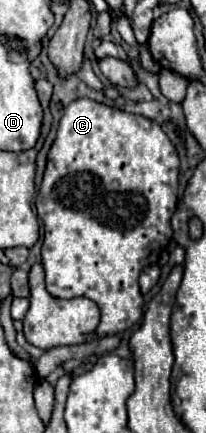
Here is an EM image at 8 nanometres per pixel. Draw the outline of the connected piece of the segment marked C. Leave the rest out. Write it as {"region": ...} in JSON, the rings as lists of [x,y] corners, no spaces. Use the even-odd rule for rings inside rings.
{"region":[[[75,99],[61,115],[35,201],[37,215],[45,227],[41,263],[47,275],[47,291],[53,297],[87,297],[99,305],[99,337],[121,333],[133,327],[143,315],[143,297],[137,279],[141,269],[159,257],[173,235],[171,215],[177,207],[177,167],[177,151],[155,121],[91,99]]]}

